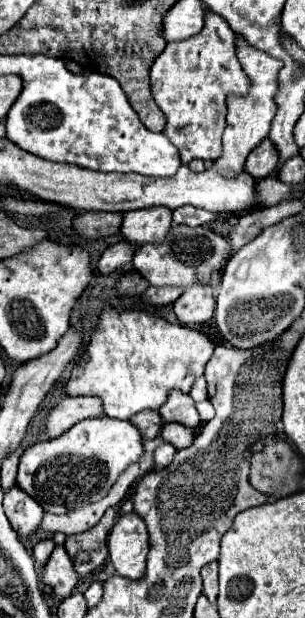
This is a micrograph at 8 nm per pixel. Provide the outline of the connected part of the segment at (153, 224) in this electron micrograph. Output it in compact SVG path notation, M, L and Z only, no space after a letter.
M149 207L143 211L129 211L123 215L121 237L141 245L159 245L171 227L171 209L165 207Z

